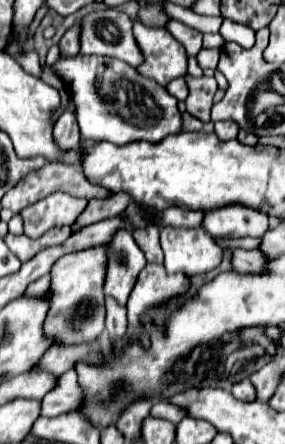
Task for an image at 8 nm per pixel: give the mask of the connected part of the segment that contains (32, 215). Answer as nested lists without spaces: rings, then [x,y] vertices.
[[[52,193],[20,213],[24,219],[24,233],[36,239],[54,225],[72,225],[78,215],[86,209],[86,205],[86,199],[76,199],[66,193]]]

